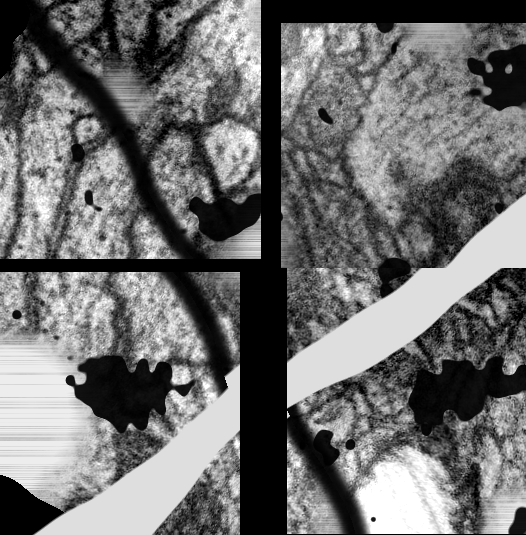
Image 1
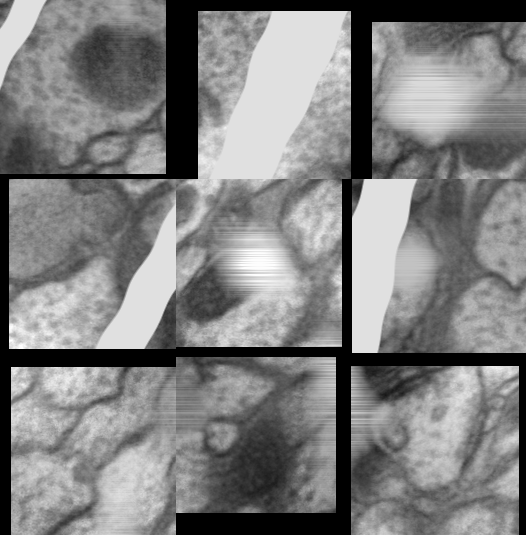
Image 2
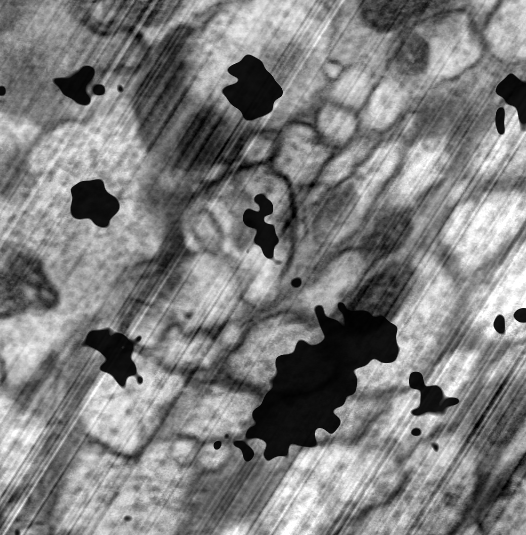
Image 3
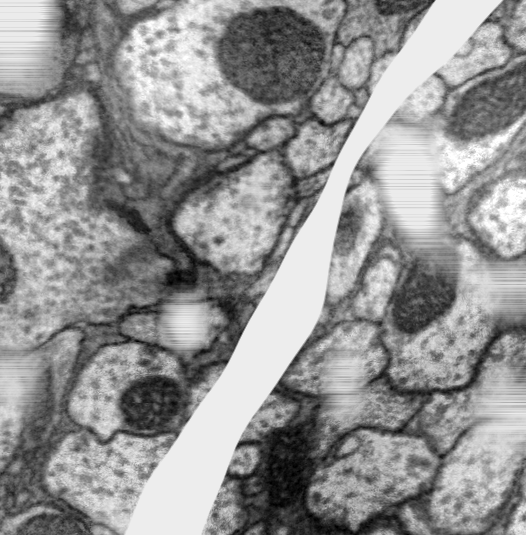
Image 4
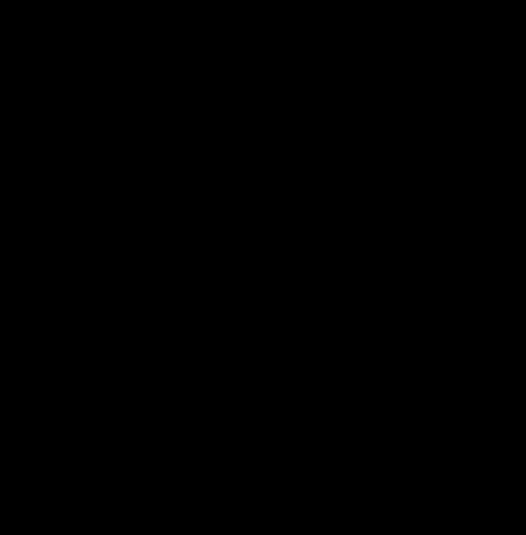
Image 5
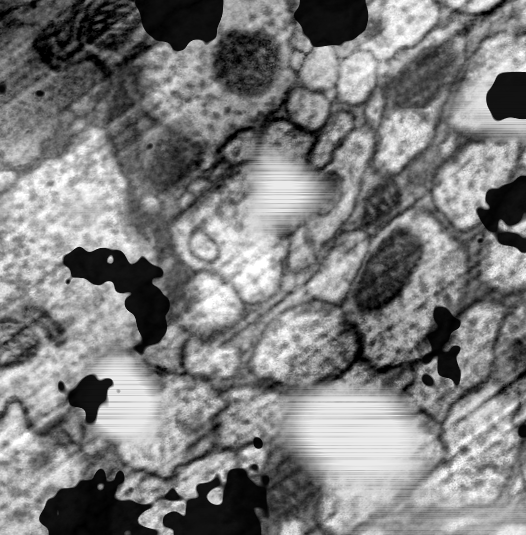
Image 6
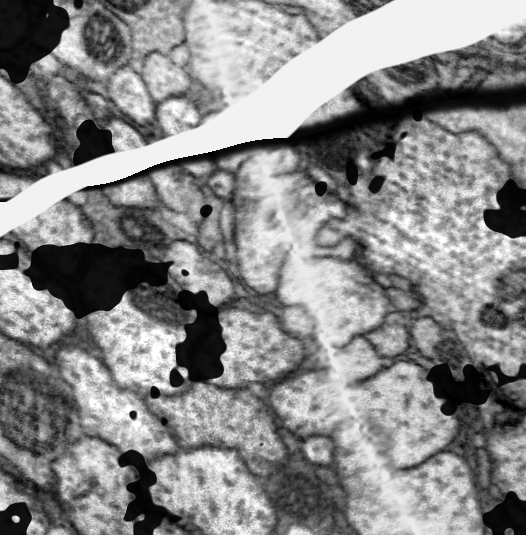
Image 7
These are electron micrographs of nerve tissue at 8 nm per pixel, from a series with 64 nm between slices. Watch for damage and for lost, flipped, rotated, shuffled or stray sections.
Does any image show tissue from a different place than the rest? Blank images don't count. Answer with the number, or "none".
1

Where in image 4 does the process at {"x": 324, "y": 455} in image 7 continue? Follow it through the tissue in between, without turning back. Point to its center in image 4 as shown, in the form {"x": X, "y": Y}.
{"x": 241, "y": 461}

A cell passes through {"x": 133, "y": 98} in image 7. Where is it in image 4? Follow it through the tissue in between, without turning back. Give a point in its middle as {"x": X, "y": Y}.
{"x": 419, "y": 95}

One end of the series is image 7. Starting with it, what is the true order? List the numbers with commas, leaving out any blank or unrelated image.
7, 3, 6, 2, 4

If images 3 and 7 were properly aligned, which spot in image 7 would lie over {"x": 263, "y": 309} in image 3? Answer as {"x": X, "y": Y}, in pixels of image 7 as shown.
{"x": 260, "y": 294}

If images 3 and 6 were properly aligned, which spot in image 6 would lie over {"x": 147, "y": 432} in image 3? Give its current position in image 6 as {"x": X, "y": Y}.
{"x": 180, "y": 451}

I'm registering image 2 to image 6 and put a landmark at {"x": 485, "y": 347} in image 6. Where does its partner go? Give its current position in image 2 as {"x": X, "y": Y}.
{"x": 145, "y": 404}

